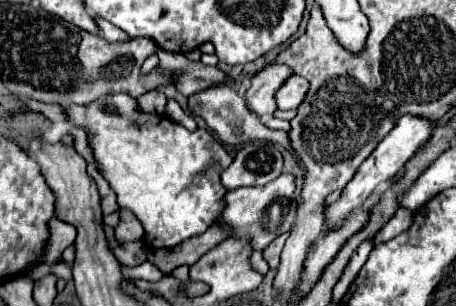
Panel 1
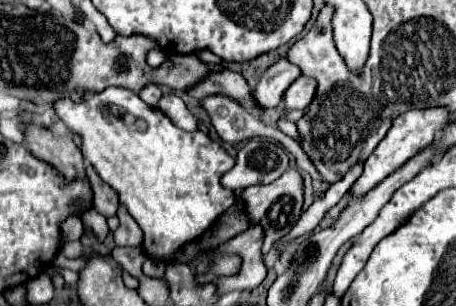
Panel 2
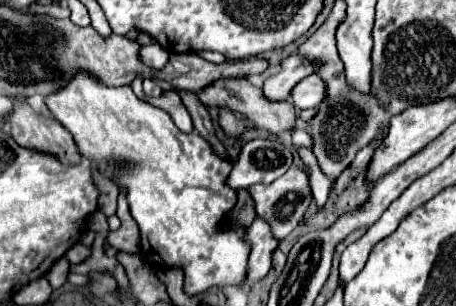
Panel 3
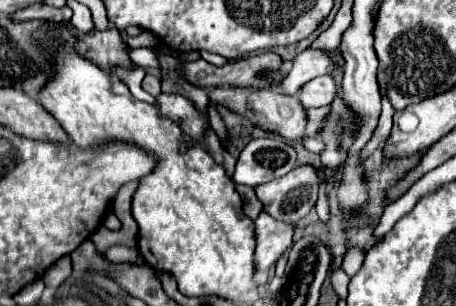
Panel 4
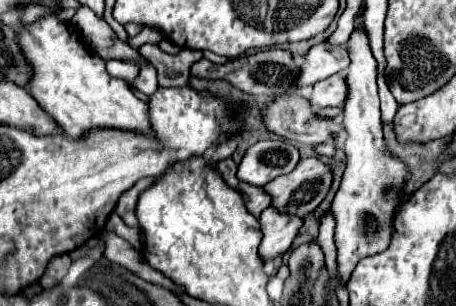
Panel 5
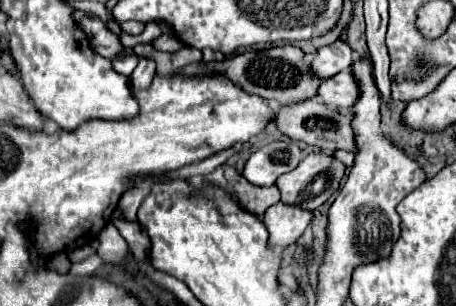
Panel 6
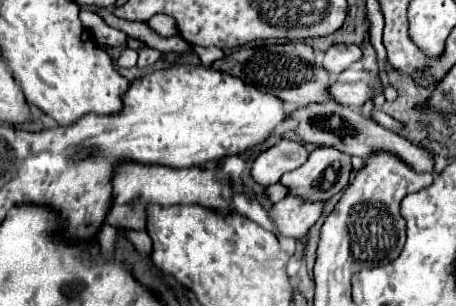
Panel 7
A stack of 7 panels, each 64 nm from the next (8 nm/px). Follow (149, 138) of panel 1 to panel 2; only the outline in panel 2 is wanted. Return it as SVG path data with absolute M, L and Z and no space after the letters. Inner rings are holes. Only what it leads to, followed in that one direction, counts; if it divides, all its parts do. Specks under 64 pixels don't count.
M106 88L104 92L98 92L98 94L88 92L86 98L84 98L84 102L80 102L80 104L76 104L76 102L72 102L72 100L58 100L54 106L56 106L56 114L62 118L62 122L64 122L72 132L76 132L76 134L82 136L82 154L84 154L84 158L88 158L88 162L96 168L96 172L102 176L102 180L104 180L106 184L110 184L110 186L118 192L120 204L128 208L128 212L132 214L132 218L134 218L134 220L138 222L138 226L142 228L142 232L144 232L142 248L144 248L144 252L146 252L150 258L166 260L166 258L172 256L172 252L176 252L176 248L182 248L186 242L198 240L198 238L218 220L218 216L222 216L222 214L234 204L234 192L228 190L228 188L224 188L224 186L220 184L220 176L222 176L224 172L228 172L228 170L234 166L234 158L232 158L218 142L210 140L210 136L208 136L206 132L202 132L202 130L186 132L186 130L178 128L176 124L172 124L172 120L170 120L164 112L160 112L158 108L146 106L146 104L138 98L138 94L134 94L132 90L124 90L124 88Z

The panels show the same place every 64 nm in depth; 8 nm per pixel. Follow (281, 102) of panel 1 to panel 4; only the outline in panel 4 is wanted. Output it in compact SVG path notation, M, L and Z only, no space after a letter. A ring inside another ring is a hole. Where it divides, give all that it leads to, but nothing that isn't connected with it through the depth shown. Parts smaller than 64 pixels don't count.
M318 76L306 82L298 92L298 100L304 108L328 106L332 102L332 96L336 96L336 82L332 76Z

